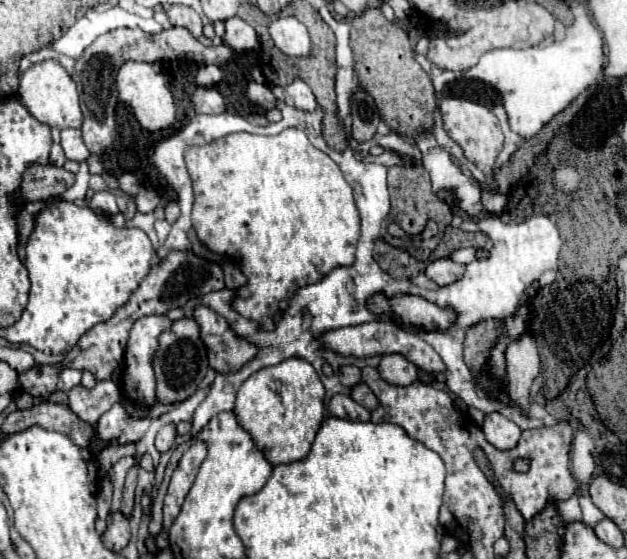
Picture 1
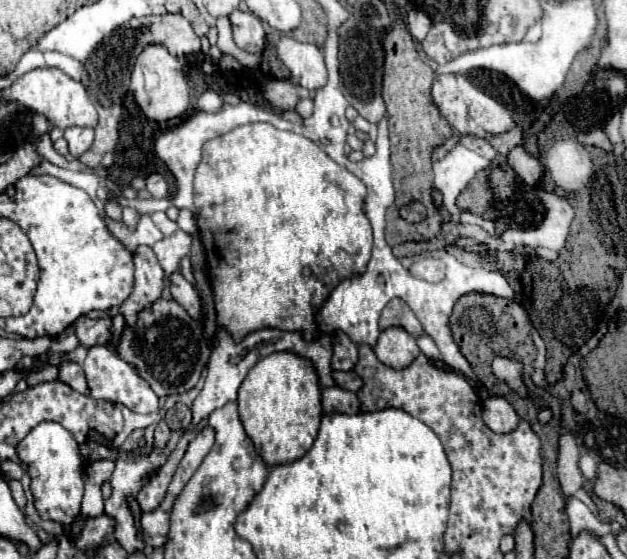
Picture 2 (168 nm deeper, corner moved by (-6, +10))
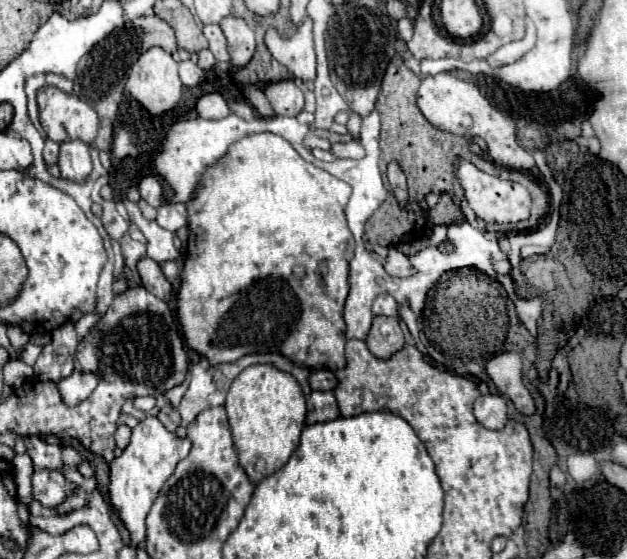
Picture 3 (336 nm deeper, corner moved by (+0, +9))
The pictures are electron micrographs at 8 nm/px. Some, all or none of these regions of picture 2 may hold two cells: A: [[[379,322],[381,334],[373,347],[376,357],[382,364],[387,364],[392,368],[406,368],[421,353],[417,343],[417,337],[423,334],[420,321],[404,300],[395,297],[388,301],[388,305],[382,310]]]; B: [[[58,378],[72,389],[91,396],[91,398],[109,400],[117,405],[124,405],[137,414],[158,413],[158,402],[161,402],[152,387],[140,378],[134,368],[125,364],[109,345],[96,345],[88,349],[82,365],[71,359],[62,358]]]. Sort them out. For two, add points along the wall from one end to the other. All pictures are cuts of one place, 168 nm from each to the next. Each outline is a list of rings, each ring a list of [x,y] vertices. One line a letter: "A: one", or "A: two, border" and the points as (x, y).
A: two, border (381, 330), (390, 325), (400, 325), (416, 337)
B: two, border (81, 365), (87, 386), (87, 395)

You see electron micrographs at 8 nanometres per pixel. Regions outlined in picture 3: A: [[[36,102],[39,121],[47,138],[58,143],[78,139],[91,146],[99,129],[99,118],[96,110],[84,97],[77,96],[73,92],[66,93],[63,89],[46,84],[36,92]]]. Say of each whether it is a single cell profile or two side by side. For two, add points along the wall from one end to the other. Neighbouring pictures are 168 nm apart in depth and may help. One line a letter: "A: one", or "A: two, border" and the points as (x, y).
A: one

